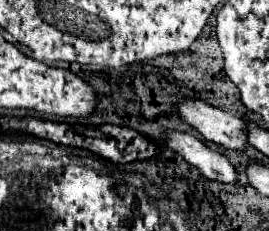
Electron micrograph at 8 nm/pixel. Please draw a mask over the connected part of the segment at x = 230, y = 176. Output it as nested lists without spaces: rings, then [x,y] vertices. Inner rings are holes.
[[[168,132],[168,148],[176,150],[186,162],[196,166],[208,180],[222,184],[236,184],[238,174],[236,168],[228,162],[228,158],[216,150],[210,150],[204,142],[184,132]]]

